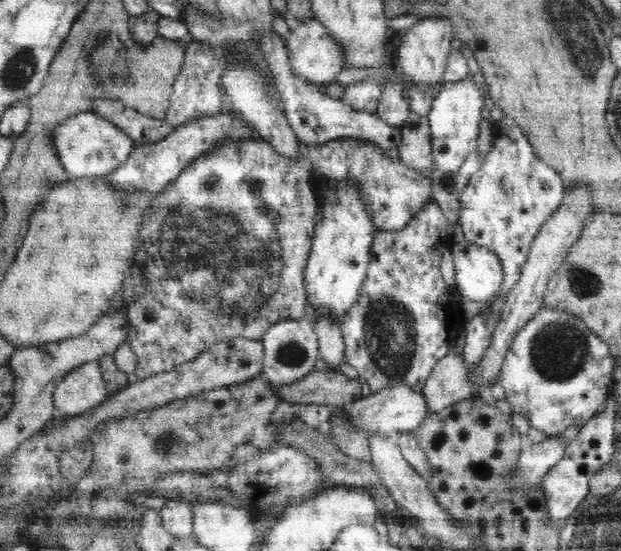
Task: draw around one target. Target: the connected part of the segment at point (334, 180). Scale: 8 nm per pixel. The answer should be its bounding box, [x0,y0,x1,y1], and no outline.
[300,138,434,231]

